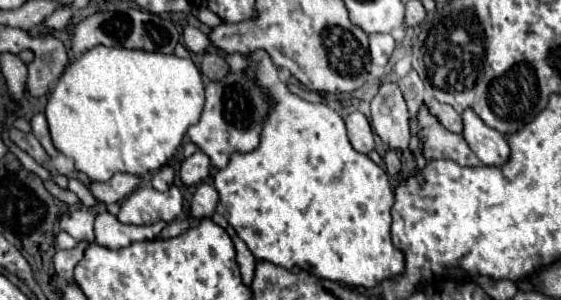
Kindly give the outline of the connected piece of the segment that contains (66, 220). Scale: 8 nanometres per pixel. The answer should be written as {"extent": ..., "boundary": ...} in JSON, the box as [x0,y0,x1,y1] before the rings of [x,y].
{"extent":[61,210,95,242],"boundary":[[[75,210],[75,212],[69,212],[69,214],[61,216],[61,230],[71,234],[77,242],[81,242],[81,240],[91,242],[95,238],[93,220],[95,220],[95,216],[91,212]]]}

